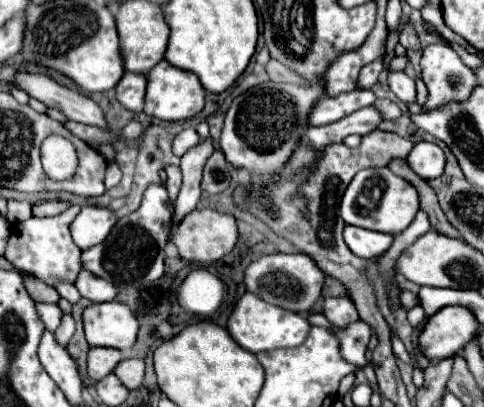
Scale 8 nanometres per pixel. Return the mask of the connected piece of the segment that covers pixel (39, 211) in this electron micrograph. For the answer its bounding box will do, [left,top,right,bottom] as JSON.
[32,202,70,217]

